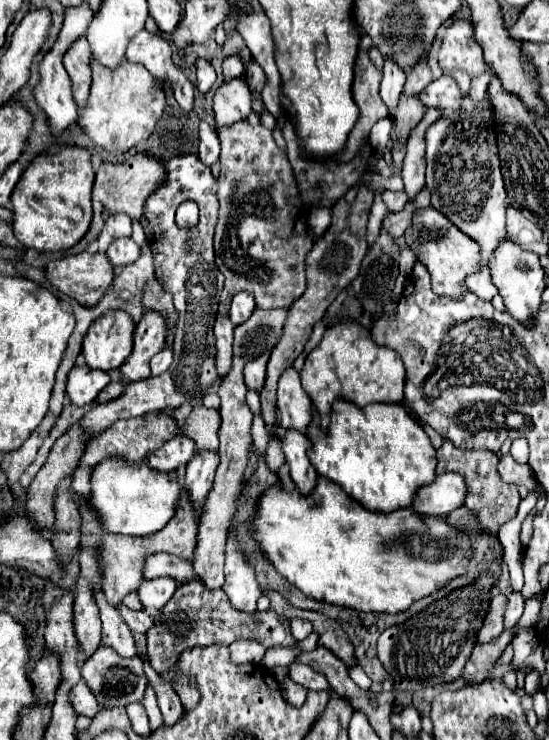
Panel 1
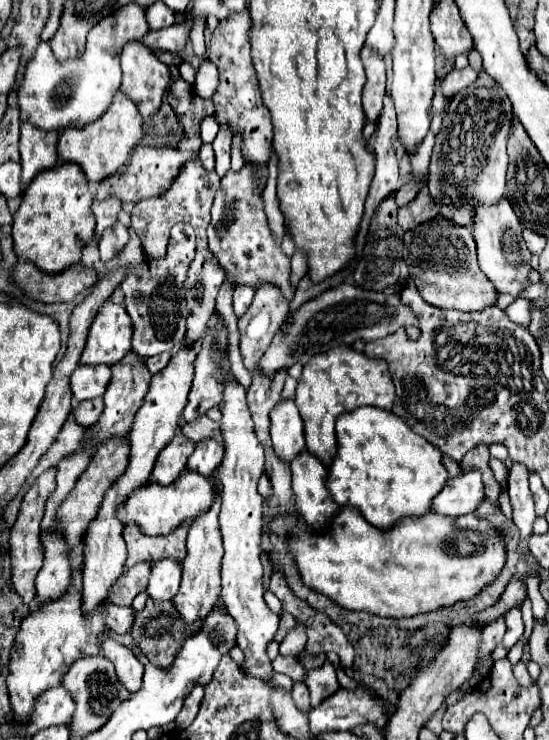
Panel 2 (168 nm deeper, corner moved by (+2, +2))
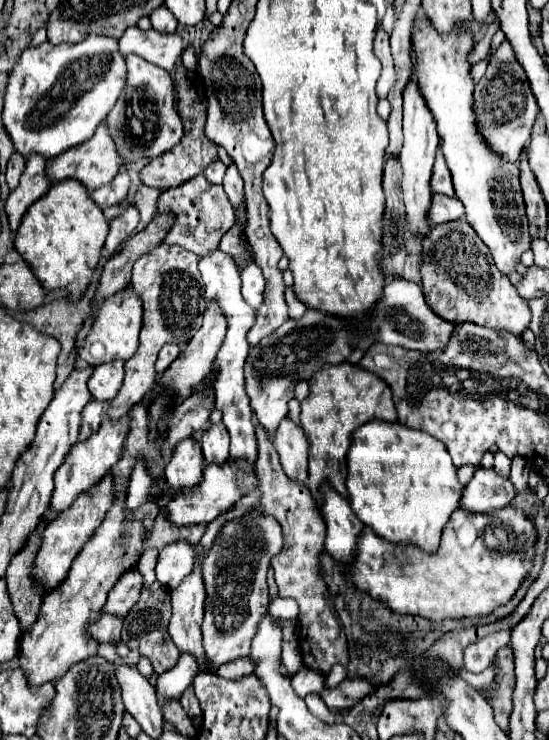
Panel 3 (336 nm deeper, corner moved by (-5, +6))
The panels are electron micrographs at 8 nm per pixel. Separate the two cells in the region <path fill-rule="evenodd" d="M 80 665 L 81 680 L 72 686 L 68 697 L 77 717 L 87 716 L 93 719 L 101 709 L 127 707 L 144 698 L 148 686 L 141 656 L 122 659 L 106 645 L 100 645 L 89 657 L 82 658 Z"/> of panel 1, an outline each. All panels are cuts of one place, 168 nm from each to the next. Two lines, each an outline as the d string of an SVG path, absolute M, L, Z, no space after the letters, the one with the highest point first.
M100 645L89 657L82 658L81 679L84 679L95 700L101 709L127 707L133 703L141 702L147 690L147 679L144 674L141 656L136 655L129 659L122 659L106 645Z
M81 679L72 686L68 699L77 717L87 716L93 719L96 713L101 710L95 700L94 694L90 691L90 688L87 687L84 679Z

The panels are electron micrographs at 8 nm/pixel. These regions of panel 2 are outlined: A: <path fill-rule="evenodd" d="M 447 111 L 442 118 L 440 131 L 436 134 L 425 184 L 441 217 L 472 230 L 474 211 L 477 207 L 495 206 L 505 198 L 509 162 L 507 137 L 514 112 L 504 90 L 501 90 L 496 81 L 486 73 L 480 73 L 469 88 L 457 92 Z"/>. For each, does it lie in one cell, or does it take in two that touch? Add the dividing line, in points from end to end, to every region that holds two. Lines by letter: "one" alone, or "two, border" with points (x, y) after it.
A: one

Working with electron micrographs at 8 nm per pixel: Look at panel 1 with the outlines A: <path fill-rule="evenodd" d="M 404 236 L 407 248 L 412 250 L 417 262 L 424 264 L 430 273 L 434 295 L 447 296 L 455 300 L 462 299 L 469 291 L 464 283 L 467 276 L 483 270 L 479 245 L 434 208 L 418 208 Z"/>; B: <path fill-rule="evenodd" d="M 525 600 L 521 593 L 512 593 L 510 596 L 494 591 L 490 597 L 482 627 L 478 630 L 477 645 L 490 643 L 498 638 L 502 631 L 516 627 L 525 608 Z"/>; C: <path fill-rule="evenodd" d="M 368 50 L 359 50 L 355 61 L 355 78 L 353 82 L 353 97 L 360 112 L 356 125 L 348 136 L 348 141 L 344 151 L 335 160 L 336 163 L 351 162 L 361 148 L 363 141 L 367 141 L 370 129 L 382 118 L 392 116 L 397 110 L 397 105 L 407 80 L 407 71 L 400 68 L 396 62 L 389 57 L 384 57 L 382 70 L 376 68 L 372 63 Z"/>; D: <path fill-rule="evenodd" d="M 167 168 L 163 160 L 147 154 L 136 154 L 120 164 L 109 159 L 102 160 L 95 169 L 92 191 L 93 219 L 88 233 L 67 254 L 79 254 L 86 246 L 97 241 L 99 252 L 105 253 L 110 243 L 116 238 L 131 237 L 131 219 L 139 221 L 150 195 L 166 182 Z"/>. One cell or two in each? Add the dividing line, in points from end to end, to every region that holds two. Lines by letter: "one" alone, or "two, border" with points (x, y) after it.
A: one
B: two, border (508, 596), (502, 620), (503, 630)
C: two, border (381, 70), (379, 95), (388, 108), (390, 115)
D: two, border (131, 218), (121, 211), (112, 213), (98, 232), (97, 240)

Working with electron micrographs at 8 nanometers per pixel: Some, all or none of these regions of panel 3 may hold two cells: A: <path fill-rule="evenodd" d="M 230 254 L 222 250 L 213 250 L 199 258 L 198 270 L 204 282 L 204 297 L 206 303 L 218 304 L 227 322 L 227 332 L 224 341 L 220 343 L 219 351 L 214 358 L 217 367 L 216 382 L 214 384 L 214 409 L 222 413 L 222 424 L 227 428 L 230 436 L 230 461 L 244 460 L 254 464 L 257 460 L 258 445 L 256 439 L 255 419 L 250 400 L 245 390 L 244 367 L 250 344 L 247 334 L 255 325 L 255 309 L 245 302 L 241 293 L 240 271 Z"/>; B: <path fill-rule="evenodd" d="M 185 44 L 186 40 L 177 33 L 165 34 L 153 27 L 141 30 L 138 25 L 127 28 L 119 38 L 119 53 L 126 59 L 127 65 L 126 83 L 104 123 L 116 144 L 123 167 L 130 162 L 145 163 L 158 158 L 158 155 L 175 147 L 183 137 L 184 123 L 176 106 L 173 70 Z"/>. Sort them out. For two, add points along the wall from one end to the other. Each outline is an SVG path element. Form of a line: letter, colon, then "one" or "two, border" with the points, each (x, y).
A: one
B: two, border (126, 58), (130, 53), (134, 53), (172, 72)

